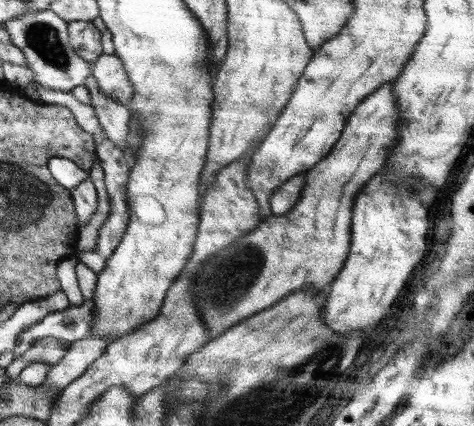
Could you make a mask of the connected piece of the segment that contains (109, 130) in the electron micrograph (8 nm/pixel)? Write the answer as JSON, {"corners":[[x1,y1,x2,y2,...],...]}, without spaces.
{"corners":[[93,73,86,77,83,85,90,92,91,107,95,110,106,138,125,150,125,138,128,136,128,125,132,116,129,106,100,92]]}

